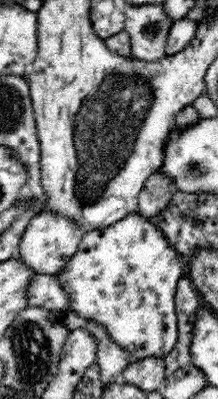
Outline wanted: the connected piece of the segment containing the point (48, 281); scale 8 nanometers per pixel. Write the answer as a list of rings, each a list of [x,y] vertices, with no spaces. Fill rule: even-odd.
[[[35,273],[26,290],[28,305],[52,312],[68,311],[70,300],[66,290],[58,284],[53,274]]]

